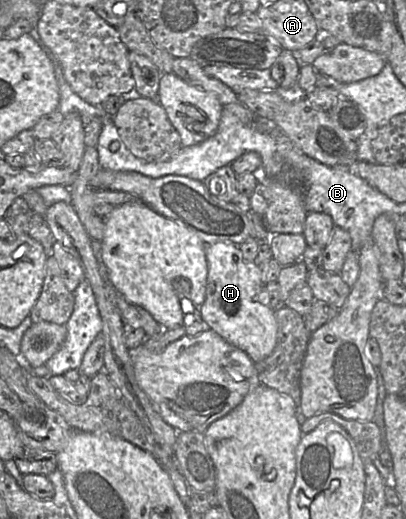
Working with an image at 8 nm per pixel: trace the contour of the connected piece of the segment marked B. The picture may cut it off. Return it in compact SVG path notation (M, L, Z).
M47 46L44 51L52 61L60 89L60 101L57 110L64 116L71 112L79 113L85 125L93 118L102 119L103 126L96 147L99 165L103 169L116 172L138 172L151 178L180 175L203 181L217 169L230 165L239 156L254 151L262 159L260 176L276 180L292 189L302 189L307 212L326 213L332 217L334 225L341 228L343 228L341 221L345 219L346 214L357 215L362 207L375 207L377 205L376 200L372 199L371 196L383 194L353 173L350 167L330 167L307 156L286 134L281 133L279 138L273 138L269 134L256 130L251 126L251 123L257 115L241 102L224 105L218 129L207 140L193 146L182 147L170 159L163 162L147 162L137 158L122 142L113 123L113 116L108 116L101 106L94 106L77 95L66 81L61 63L54 53Z

